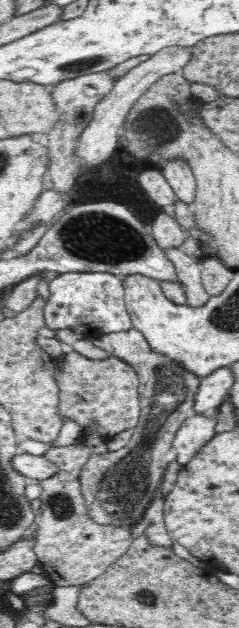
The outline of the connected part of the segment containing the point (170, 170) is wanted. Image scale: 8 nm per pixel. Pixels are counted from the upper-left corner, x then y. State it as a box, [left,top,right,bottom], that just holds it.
[159,159,196,206]

